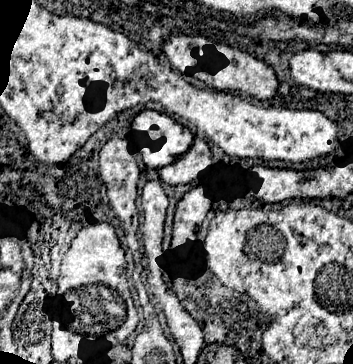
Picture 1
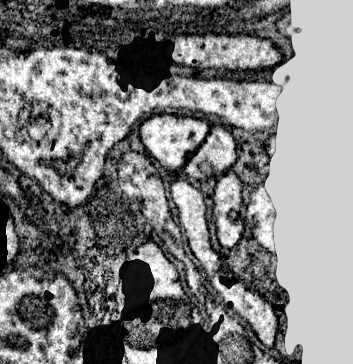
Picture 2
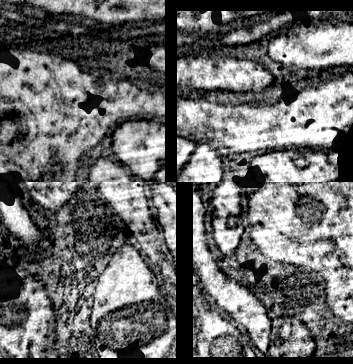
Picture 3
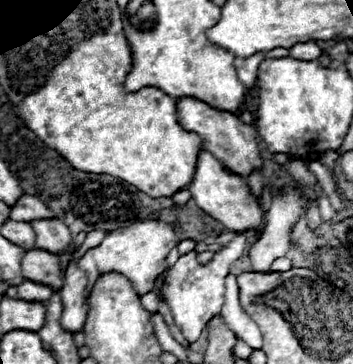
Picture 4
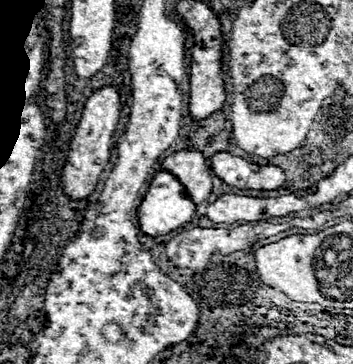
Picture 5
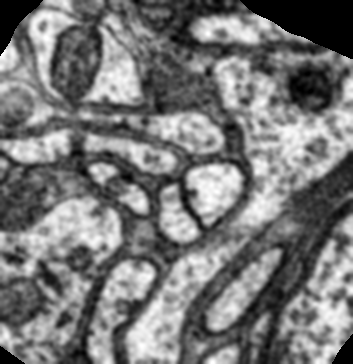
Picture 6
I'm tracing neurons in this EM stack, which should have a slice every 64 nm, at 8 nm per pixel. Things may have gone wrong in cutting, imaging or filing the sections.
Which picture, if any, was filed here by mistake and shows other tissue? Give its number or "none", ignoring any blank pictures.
4

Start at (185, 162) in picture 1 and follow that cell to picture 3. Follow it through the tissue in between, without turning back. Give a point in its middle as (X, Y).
(198, 178)

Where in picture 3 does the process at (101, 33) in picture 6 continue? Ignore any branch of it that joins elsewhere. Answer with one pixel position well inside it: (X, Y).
(133, 328)

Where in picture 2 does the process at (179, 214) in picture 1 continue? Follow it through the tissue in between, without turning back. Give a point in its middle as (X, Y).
(226, 196)

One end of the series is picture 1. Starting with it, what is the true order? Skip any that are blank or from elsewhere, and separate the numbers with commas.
1, 5, 2, 3, 6

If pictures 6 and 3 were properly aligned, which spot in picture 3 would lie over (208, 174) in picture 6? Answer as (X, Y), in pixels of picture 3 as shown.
(140, 160)

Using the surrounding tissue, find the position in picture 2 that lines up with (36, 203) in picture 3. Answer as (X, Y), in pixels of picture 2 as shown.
(58, 206)

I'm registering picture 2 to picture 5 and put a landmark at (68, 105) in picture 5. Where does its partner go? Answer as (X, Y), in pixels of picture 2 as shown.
(240, 18)

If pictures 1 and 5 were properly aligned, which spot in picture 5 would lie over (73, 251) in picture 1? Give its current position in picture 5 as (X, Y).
(279, 290)

